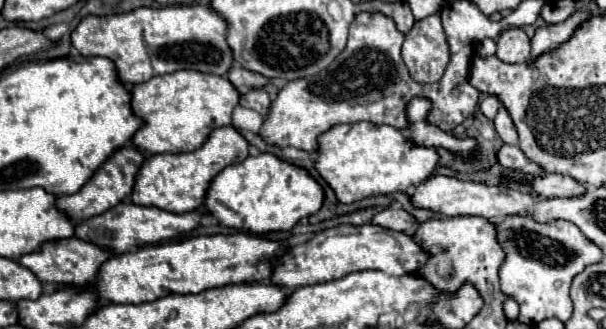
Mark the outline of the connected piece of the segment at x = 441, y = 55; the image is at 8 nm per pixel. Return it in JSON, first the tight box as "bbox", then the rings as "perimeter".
{"bbox":[403,17,449,83],"perimeter":[[[439,17],[415,21],[403,43],[403,61],[409,75],[419,83],[435,83],[447,67],[449,51]]]}

